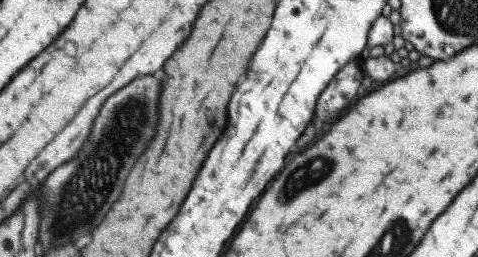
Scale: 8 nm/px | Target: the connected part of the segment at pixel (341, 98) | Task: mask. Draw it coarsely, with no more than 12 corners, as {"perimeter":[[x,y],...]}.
{"perimeter":[[349,61],[317,96],[311,121],[327,121],[356,97],[364,75]]}

